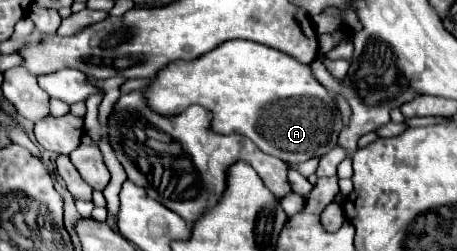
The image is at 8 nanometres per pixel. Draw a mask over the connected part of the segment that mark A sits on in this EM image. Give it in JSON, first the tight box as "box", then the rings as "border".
{"box":[143,39,343,165],"border":[[[233,39],[217,45],[217,49],[203,53],[193,61],[171,61],[151,83],[143,89],[143,97],[151,111],[175,117],[191,105],[201,105],[211,111],[211,131],[219,135],[239,133],[249,137],[263,153],[273,155],[291,165],[303,163],[311,157],[323,157],[337,145],[337,135],[343,129],[339,109],[333,101],[333,95],[313,77],[311,67],[295,61],[293,57],[271,49],[267,45],[251,43],[245,39]]]}

